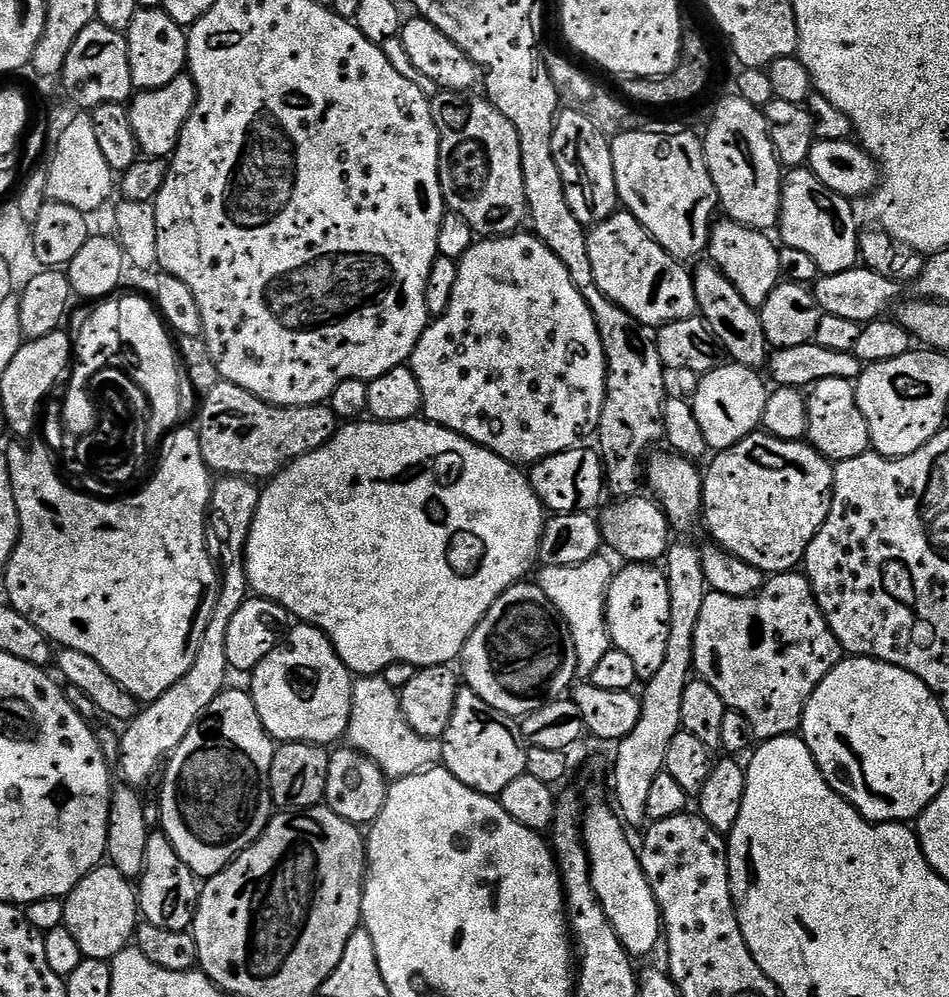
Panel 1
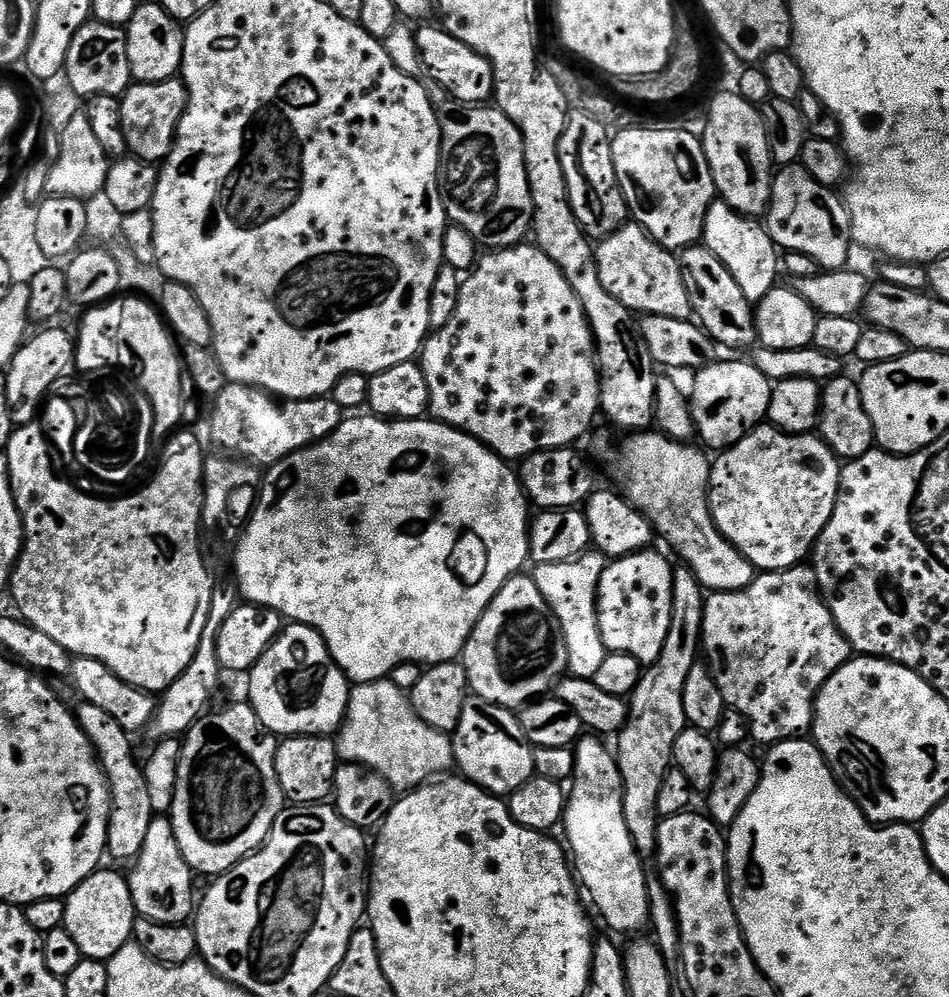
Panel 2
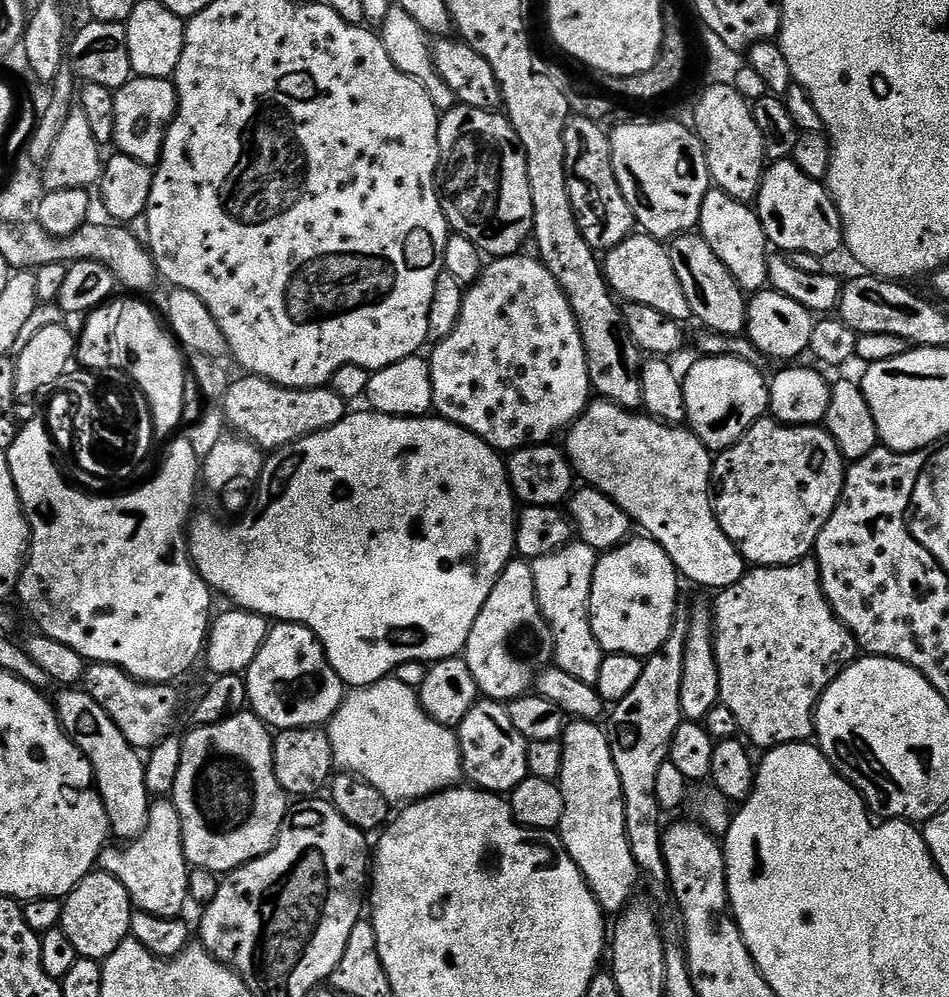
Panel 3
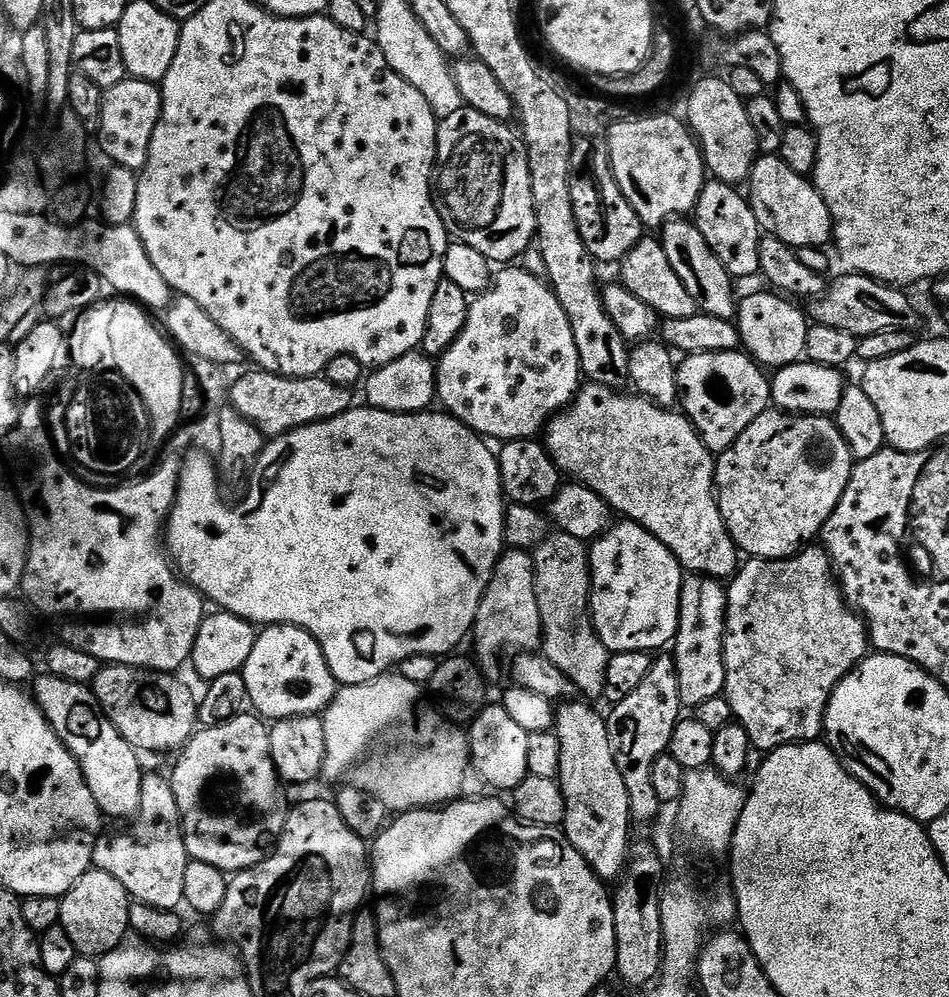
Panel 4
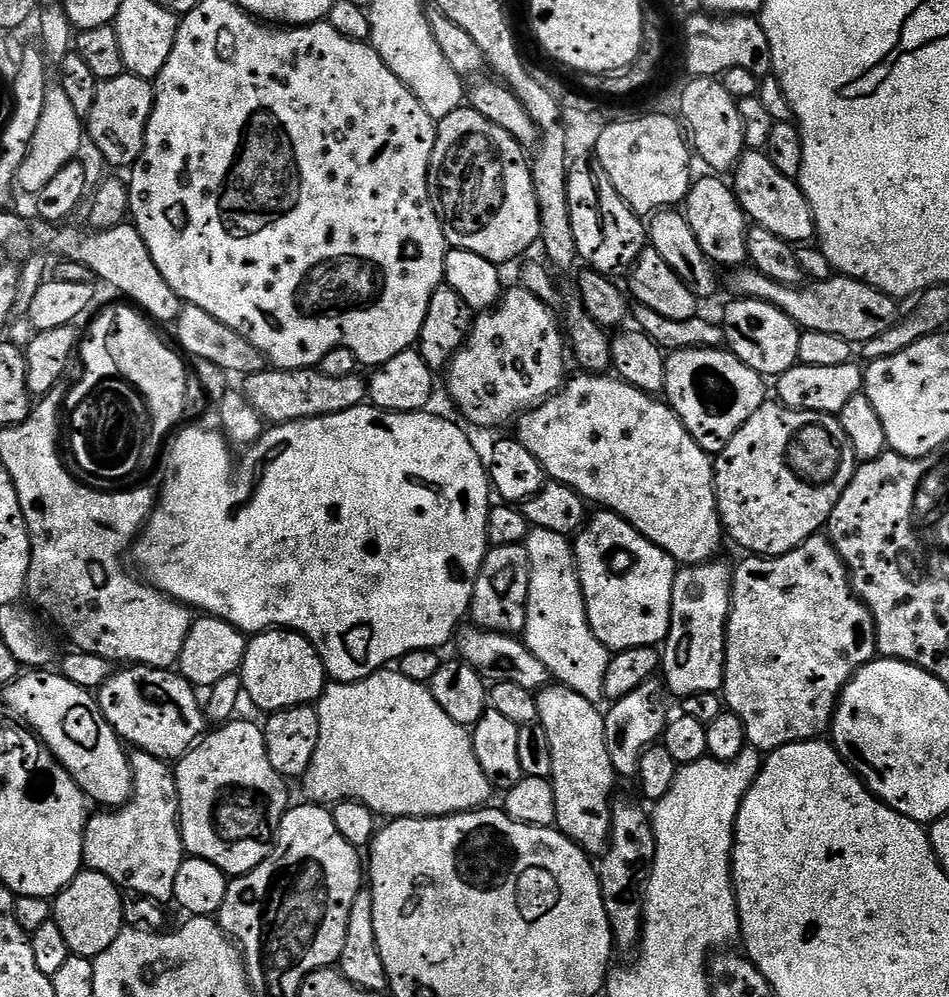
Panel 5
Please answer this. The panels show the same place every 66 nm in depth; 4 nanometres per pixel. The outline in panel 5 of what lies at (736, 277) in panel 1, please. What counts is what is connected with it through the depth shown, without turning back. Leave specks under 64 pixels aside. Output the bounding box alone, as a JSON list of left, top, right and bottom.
[682,174,750,270]

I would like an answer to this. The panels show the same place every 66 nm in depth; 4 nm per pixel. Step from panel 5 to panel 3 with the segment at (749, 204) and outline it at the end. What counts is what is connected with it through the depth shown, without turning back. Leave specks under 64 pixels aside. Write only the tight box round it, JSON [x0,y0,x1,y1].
[754,158,844,258]

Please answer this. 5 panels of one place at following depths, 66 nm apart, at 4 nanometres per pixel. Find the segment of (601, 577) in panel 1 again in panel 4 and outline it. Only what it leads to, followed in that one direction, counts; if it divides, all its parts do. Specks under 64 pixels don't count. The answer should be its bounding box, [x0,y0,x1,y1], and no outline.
[532,530,610,698]

